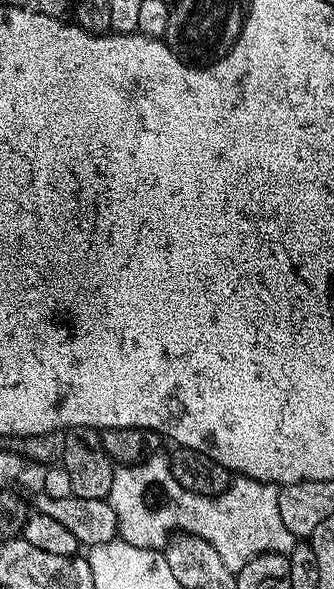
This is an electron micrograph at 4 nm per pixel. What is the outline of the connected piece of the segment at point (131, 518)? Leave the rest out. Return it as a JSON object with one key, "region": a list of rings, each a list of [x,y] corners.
{"region":[[[157,453],[141,463],[117,466],[116,472],[114,473],[112,488],[110,489],[107,500],[112,504],[112,508],[116,514],[116,529],[119,538],[123,540],[123,542],[158,551],[168,546],[168,541],[173,538],[175,531],[187,533],[189,535],[197,535],[198,537],[202,537],[210,545],[214,545],[214,549],[218,549],[218,557],[222,557],[222,561],[226,561],[226,569],[235,572],[241,571],[254,557],[264,555],[268,551],[277,552],[279,555],[288,555],[296,547],[298,542],[297,537],[288,531],[280,516],[279,486],[275,483],[260,483],[256,479],[253,479],[251,483],[240,483],[240,487],[236,487],[236,511],[228,511],[228,503],[200,503],[200,499],[192,499],[192,496],[194,496],[194,492],[182,489],[182,485],[178,485],[178,481],[174,481],[174,473],[172,472],[172,464],[169,456],[167,454],[164,455],[164,453]]]}

